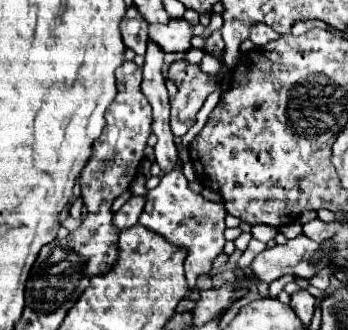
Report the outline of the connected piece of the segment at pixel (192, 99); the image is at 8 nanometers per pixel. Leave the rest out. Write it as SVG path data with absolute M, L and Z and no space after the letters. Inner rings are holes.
M186 60L174 62L168 68L168 80L178 88L178 94L170 98L172 106L172 132L174 136L184 136L196 122L196 114L206 102L208 94L216 90L212 76L204 74L200 66L192 66Z

